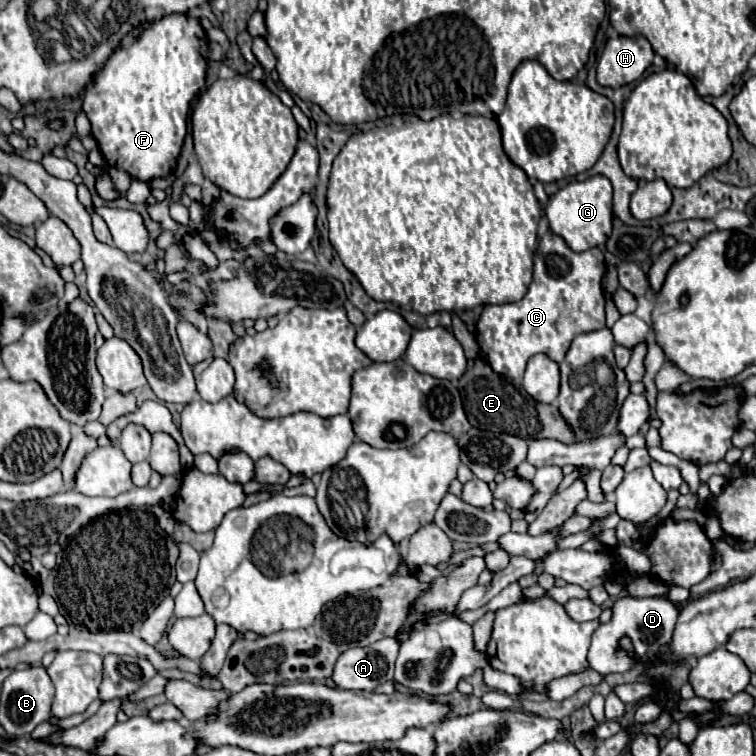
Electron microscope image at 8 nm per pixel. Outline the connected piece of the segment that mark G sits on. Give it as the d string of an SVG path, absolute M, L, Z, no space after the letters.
M591 176L583 182L569 182L557 194L551 196L545 216L549 220L549 228L553 234L561 236L573 252L585 252L595 246L603 246L607 236L611 234L611 182L605 176Z

